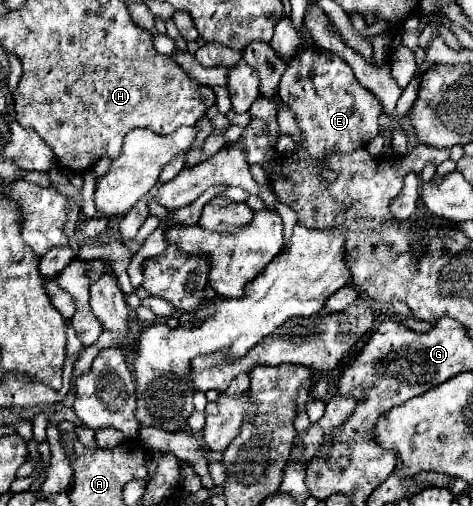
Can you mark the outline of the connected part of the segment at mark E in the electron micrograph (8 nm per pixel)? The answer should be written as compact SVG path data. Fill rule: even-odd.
M304 51L300 59L290 59L278 87L280 99L296 113L298 125L306 137L306 151L314 159L324 159L326 151L356 151L366 147L378 135L380 101L358 83L350 65L332 51Z

